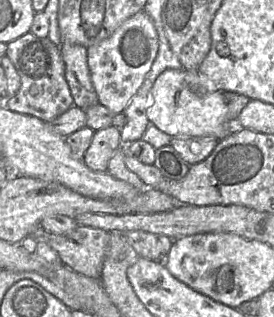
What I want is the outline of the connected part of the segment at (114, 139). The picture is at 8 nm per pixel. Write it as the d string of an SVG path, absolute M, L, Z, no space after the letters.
M117 127L97 130L82 161L92 171L106 172L110 158L120 147L121 134Z

